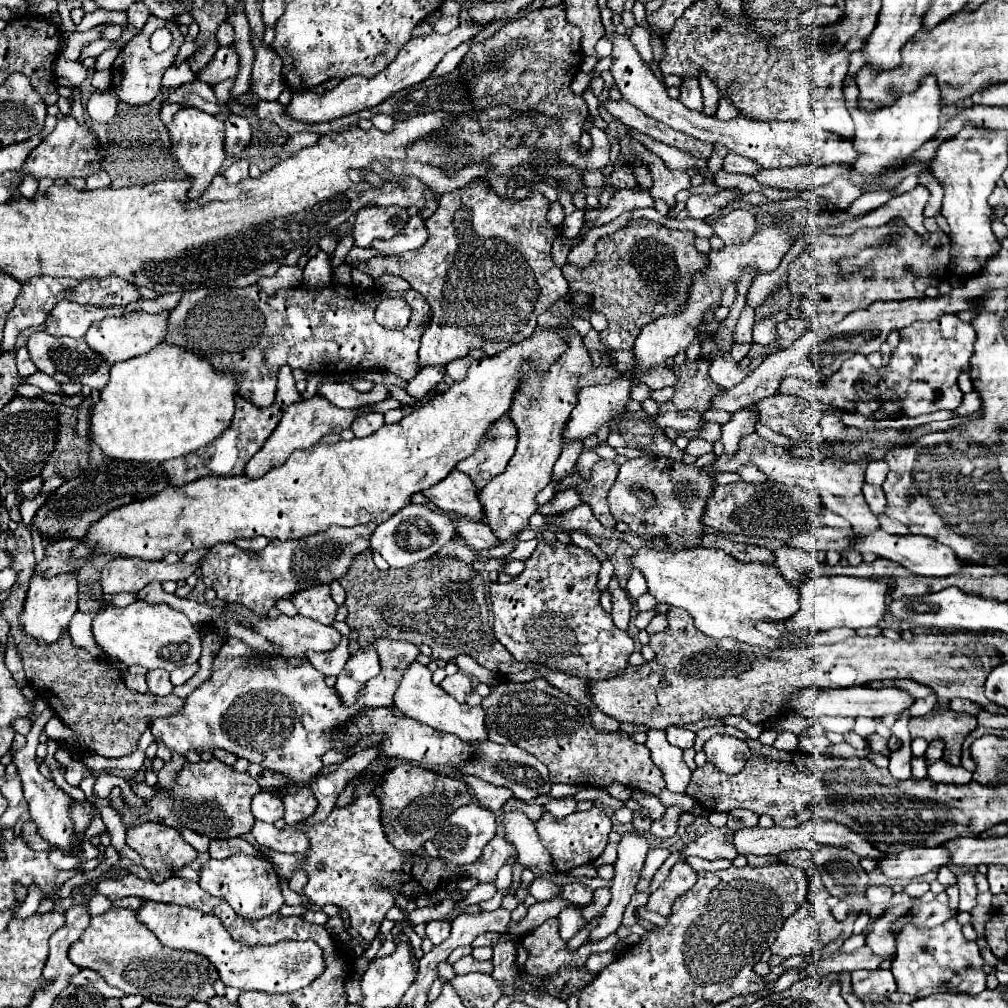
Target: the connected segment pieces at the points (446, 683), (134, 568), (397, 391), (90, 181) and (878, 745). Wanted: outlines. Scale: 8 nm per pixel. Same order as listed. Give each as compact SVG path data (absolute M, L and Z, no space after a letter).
M457 672L453 676L447 676L443 682L441 682L441 688L453 696L457 702L465 702L465 696L467 692L471 692L471 680L469 676L463 676L463 672Z
M113 558L101 570L101 588L105 594L119 594L119 592L139 592L149 582L159 580L185 580L189 578L199 566L177 562L167 564L159 562L143 562L139 558Z
M390 385L388 386L388 390L390 392L390 396L400 401L403 404L408 404L410 406L414 406L416 403L416 399L412 396L409 396L407 392L401 389L398 386Z
M101 170L99 174L93 174L91 178L87 178L87 190L95 190L95 188L107 188L111 186L111 178L107 176L105 170Z
M872 733L867 737L871 749L876 750L885 756L888 756L890 750L888 749L888 739L881 737L877 733Z

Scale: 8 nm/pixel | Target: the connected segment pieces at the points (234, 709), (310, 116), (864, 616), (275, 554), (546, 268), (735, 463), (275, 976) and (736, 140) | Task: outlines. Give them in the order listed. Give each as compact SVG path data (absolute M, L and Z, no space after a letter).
M231 638L231 642L223 642L215 656L213 676L189 694L179 714L151 722L151 734L155 742L163 742L171 752L187 754L195 750L203 754L223 748L267 770L285 772L293 784L301 786L323 768L321 756L327 750L343 750L343 746L329 738L339 722L347 722L351 714L359 714L367 706L393 706L393 694L403 668L419 654L419 648L411 642L387 638L376 639L366 649L375 649L379 654L381 672L367 684L363 698L355 706L345 708L335 688L325 684L325 676L311 662L271 662L271 668L245 668L243 658L253 654L253 650L241 640Z
M471 22L471 24L459 24L453 32L445 34L445 36L433 32L429 36L411 38L399 50L397 58L383 72L379 72L377 76L373 76L373 78L351 76L351 78L341 80L335 88L325 90L323 94L315 94L311 90L297 90L297 92L293 92L293 100L287 104L285 114L289 118L293 118L293 120L303 122L303 124L321 124L321 122L331 122L331 120L337 120L337 118L343 118L343 116L349 116L349 114L355 114L355 112L373 108L373 106L381 104L383 100L387 100L389 96L393 96L395 92L427 80L447 52L451 52L459 44L475 38L479 30L481 30L481 26L475 24L475 22Z
M815 576L801 586L801 608L781 622L753 622L757 630L771 638L783 638L801 630L833 630L833 628L867 628L877 626L885 614L889 586L883 580L855 578L855 576Z
M375 522L357 524L353 528L331 526L325 532L299 540L271 540L261 552L245 552L235 544L219 544L199 560L203 582L217 592L219 600L243 604L249 610L255 610L255 614L267 614L279 598L291 598L295 590L329 584L343 576L351 566L351 560L367 550L367 534L375 528Z
M471 182L469 186L439 198L437 212L425 220L429 238L421 248L401 256L377 256L359 266L373 278L381 274L401 276L413 290L425 296L427 304L431 306L431 322L421 336L421 368L447 364L467 356L475 348L483 348L487 356L495 356L507 346L523 342L535 330L537 316L569 292L567 280L551 258L555 230L545 218L547 210L549 200L537 190L533 190L531 196L521 202L511 202L491 194L483 182Z
M755 432L753 434L747 434L741 438L739 442L739 450L733 454L733 456L727 456L727 454L721 454L717 456L715 462L707 464L703 468L703 472L707 472L711 476L711 480L715 480L717 472L737 472L741 466L745 464L755 464L763 474L767 474L767 478L775 480L775 482L783 482L786 486L798 485L801 488L808 490L813 488L825 508L833 510L835 514L843 516L845 520L851 522L853 530L855 532L867 532L867 530L875 530L879 528L879 520L871 514L867 502L863 500L863 494L861 494L861 486L863 486L863 474L870 463L869 454L865 454L865 458L861 458L855 462L855 464L847 464L845 468L837 469L833 467L831 463L824 462L817 465L813 465L808 458L795 458L789 456L783 448L779 446L773 446L771 442L759 438Z
M145 900L137 910L137 920L143 922L151 932L155 932L163 946L203 954L205 958L209 958L217 968L221 982L239 990L261 990L269 994L295 992L309 986L325 970L323 954L315 942L279 942L273 946L243 946L239 942L235 944L219 918L203 914L195 908Z
M605 32L603 38L611 40L611 44L613 44L613 54L611 54L613 64L611 64L609 72L613 74L615 86L619 88L623 100L631 102L633 106L637 106L639 110L649 114L653 120L663 122L669 128L679 130L687 136L693 136L701 142L707 142L707 144L719 142L719 144L727 146L731 152L735 152L743 158L755 160L761 168L783 168L783 166L799 166L799 164L823 166L823 162L819 162L819 146L823 146L821 128L807 126L805 122L775 122L775 120L763 122L763 120L755 120L755 118L745 118L743 114L735 116L733 120L721 122L713 116L707 116L705 112L689 110L685 104L681 104L679 100L675 100L667 94L665 84L641 60L637 48L633 46L633 42L627 36Z

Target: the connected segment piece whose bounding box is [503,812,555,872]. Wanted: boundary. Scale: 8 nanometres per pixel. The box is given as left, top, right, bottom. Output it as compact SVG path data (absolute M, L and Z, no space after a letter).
M507 812L505 818L505 838L515 844L517 848L517 864L521 866L537 866L543 872L555 872L551 866L551 854L541 846L539 836L535 834L535 828L531 820L521 812Z

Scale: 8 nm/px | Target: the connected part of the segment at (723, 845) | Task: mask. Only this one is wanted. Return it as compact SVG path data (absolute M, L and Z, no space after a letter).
M713 828L681 848L681 860L689 858L689 856L699 856L705 860L717 860L717 858L731 860L731 858L735 858L735 852L731 850L729 842L723 842L723 838L719 838L719 828Z

